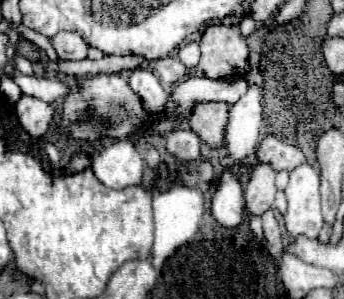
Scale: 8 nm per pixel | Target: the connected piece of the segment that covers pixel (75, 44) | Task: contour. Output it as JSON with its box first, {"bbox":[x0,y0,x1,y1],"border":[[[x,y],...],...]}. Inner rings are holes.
{"bbox":[51,32,89,60],"border":[[[59,32],[57,36],[51,38],[51,44],[53,44],[55,52],[59,54],[59,58],[65,58],[65,60],[87,58],[89,44],[75,32]]]}

